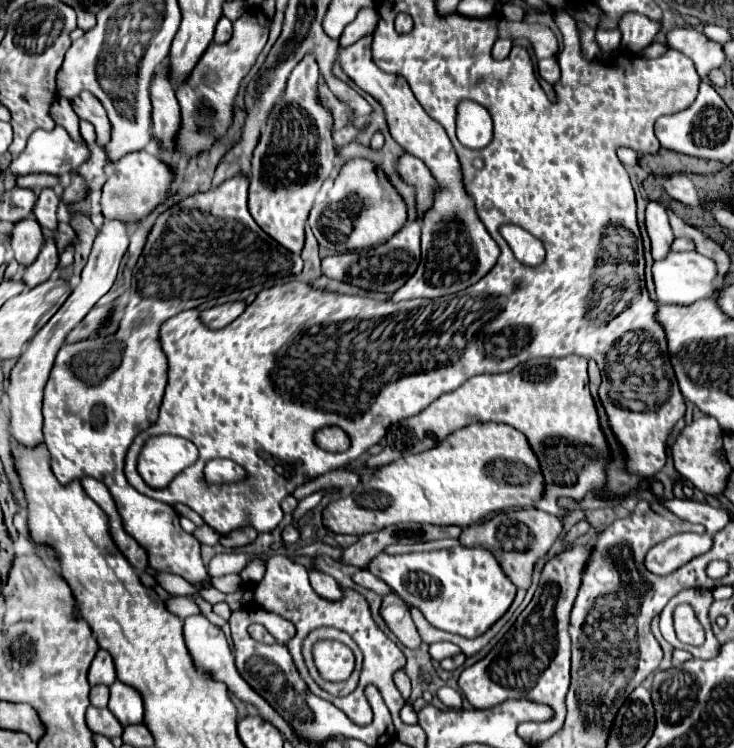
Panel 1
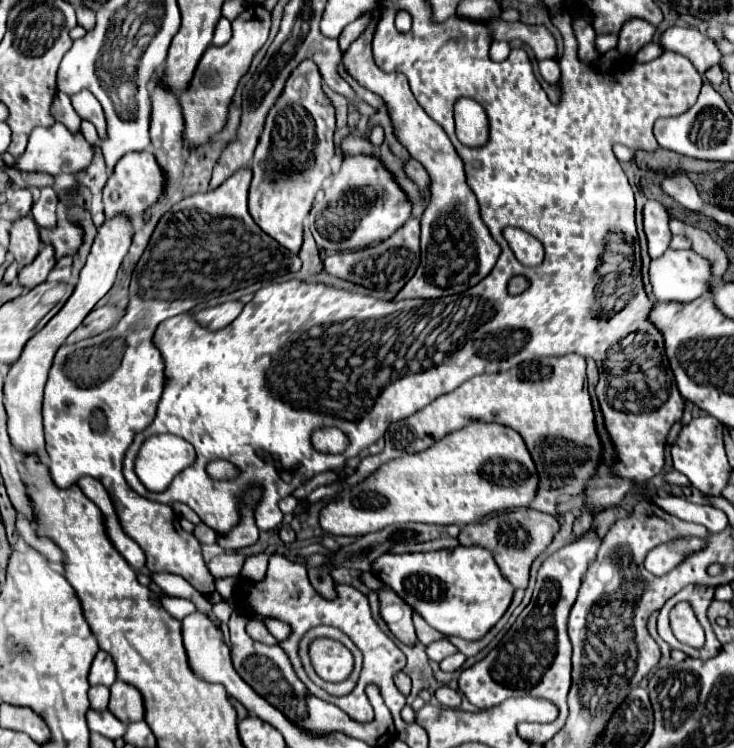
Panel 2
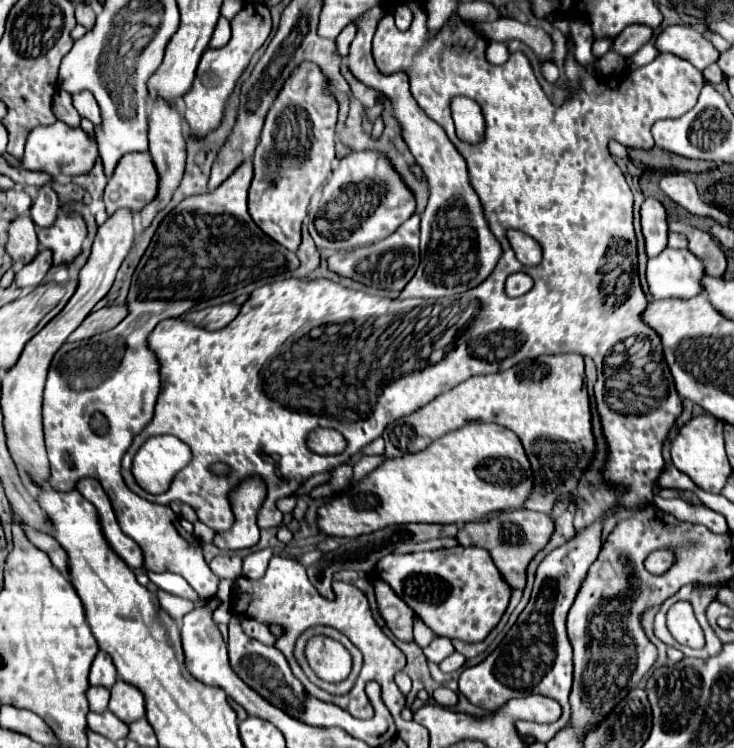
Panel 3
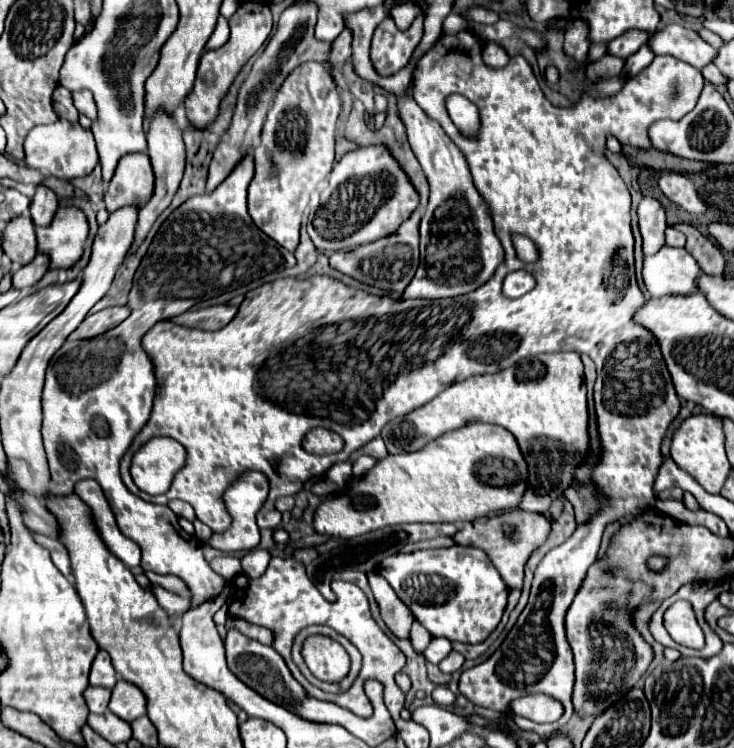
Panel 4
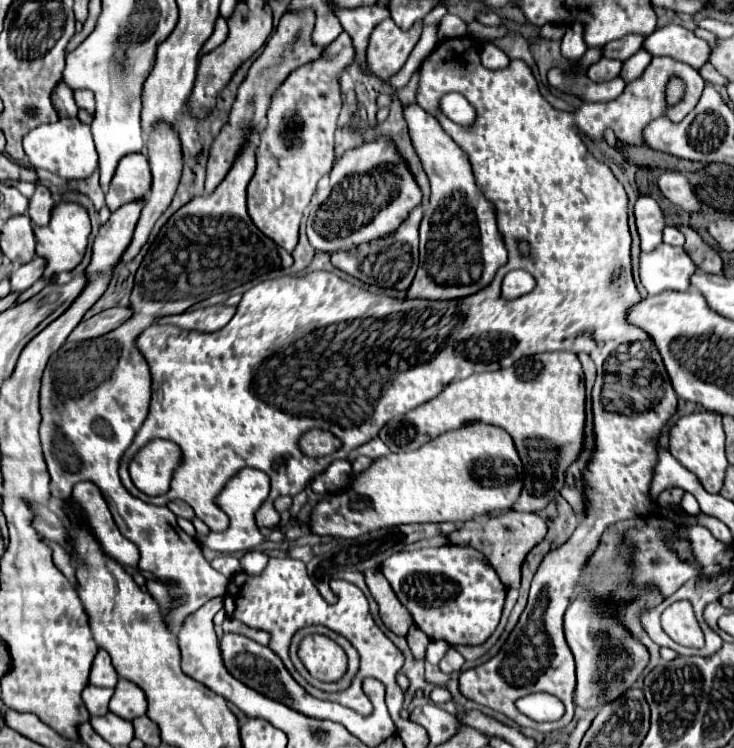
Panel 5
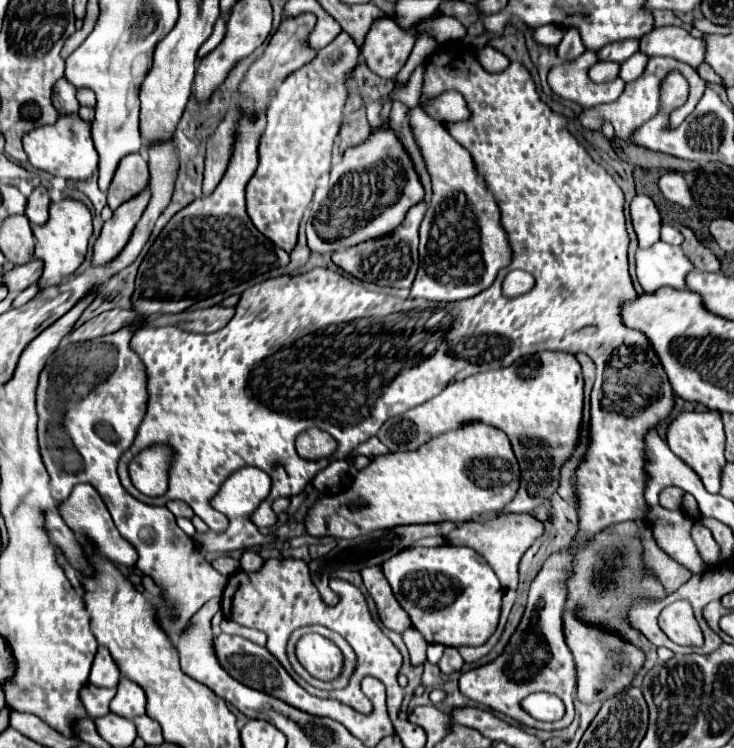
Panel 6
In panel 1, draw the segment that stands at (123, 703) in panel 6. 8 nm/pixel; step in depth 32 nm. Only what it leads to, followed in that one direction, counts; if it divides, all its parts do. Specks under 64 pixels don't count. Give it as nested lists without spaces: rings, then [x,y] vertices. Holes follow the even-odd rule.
[[[114,682],[110,686],[108,708],[124,726],[138,724],[142,722],[142,716],[144,716],[142,696],[124,682]]]

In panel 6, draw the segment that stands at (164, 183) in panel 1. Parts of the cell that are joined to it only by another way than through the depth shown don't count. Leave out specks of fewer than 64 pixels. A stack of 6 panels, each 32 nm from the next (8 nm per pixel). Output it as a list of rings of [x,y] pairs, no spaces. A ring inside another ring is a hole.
[[[128,154],[120,160],[108,190],[108,206],[114,210],[136,196],[148,182],[148,164],[142,154]]]

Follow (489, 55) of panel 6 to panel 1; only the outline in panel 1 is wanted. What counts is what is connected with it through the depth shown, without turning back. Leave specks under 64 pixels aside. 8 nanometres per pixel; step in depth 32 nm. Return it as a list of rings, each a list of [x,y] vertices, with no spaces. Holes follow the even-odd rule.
[[[498,40],[498,42],[494,44],[494,48],[492,48],[492,56],[494,56],[496,60],[506,58],[506,56],[510,54],[510,48],[512,48],[512,40]]]

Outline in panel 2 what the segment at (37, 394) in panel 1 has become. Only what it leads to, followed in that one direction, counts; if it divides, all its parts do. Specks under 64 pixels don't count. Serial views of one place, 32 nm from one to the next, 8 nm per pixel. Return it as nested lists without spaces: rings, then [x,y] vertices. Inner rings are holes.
[[[114,216],[108,218],[96,234],[96,240],[92,244],[92,252],[86,260],[86,266],[80,272],[80,280],[76,284],[74,294],[68,298],[64,308],[38,332],[30,338],[30,342],[24,346],[22,356],[18,362],[14,362],[4,378],[4,410],[8,416],[8,436],[10,444],[16,452],[18,462],[24,462],[28,458],[34,458],[36,462],[48,464],[46,452],[44,452],[44,434],[42,434],[42,390],[48,378],[48,370],[52,366],[52,358],[58,352],[58,348],[66,342],[70,332],[82,324],[84,316],[96,306],[96,302],[108,294],[108,290],[114,284],[116,272],[128,254],[128,248],[132,244],[132,220],[128,216]]]

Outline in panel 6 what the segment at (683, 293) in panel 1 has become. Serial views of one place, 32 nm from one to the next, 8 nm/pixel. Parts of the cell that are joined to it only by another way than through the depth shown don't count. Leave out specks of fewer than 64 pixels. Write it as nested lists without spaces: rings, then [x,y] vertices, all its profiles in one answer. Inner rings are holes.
[[[656,242],[652,248],[636,250],[636,276],[644,290],[652,292],[660,286],[686,288],[684,276],[690,270],[692,264],[680,246]]]

